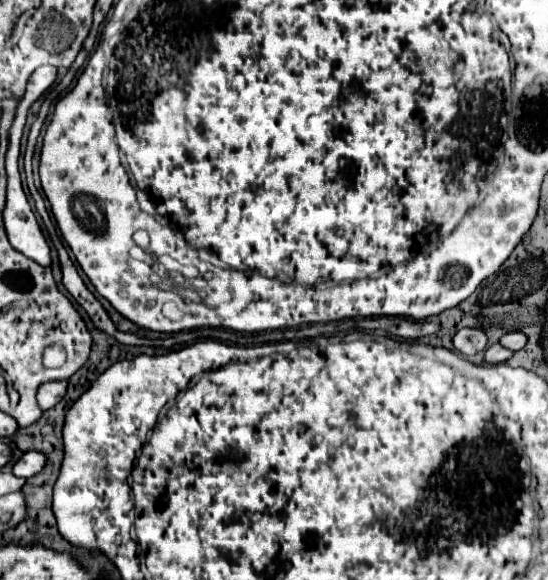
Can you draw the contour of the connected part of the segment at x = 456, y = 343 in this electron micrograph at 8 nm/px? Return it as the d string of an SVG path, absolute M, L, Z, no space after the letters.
M461 329L453 337L453 347L463 355L475 355L487 347L487 337L481 329Z

